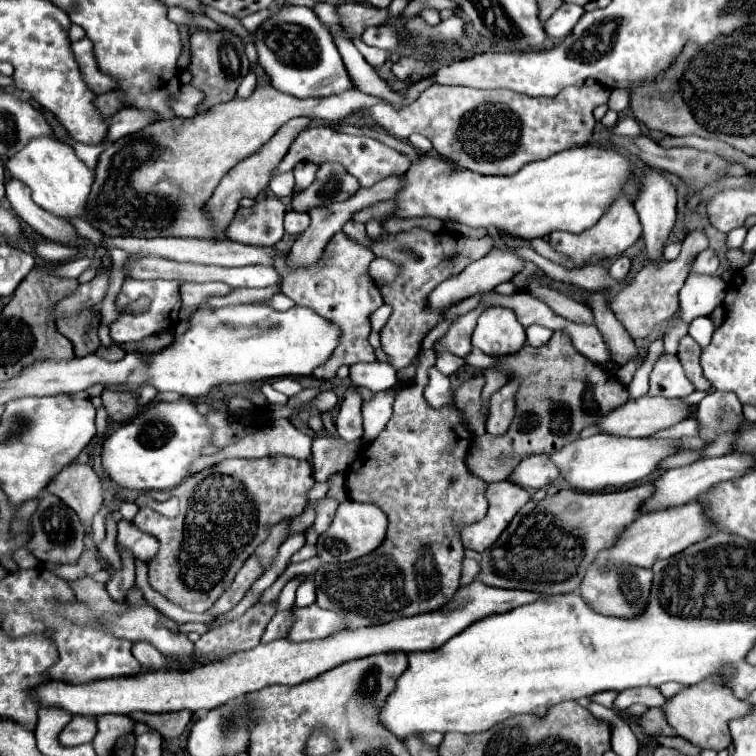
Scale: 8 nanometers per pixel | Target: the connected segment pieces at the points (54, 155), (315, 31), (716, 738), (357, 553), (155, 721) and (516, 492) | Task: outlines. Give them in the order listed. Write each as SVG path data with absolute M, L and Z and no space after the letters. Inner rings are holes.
M34 137L28 145L12 155L6 163L6 169L12 179L22 181L26 187L32 189L32 201L42 209L58 215L62 219L82 217L86 197L94 183L94 171L88 169L72 151L72 147L64 145L54 137Z
M298 5L278 7L254 31L254 43L260 67L270 77L272 87L276 87L282 93L294 95L298 99L332 97L354 87L330 31L324 27L324 23L320 23L316 13L308 7L298 7Z
M726 665L722 675L708 675L704 681L690 685L682 689L680 693L676 693L674 697L670 697L666 705L662 705L668 725L672 725L672 729L676 729L680 737L688 739L690 743L702 749L714 749L714 751L726 749L732 741L730 731L728 731L728 721L736 717L744 717L752 709L752 705L736 699L732 693L732 673L734 671L736 669L732 669L732 665Z
M344 501L338 505L330 529L318 537L318 545L316 545L318 557L324 563L336 563L336 561L344 563L344 561L360 559L372 553L372 549L378 549L378 545L386 537L386 531L388 531L388 517L382 513L382 509L378 509L372 503Z
M178 711L178 713L128 713L128 717L158 729L162 737L176 737L184 733L192 715L190 711Z
M510 481L488 483L486 485L488 513L482 521L460 527L462 545L466 549L482 553L488 545L492 545L504 527L512 521L520 507L524 507L530 499L530 493L524 487L518 487Z

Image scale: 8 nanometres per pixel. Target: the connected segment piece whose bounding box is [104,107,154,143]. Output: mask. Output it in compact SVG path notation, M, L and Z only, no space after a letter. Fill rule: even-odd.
M132 107L130 109L120 109L116 115L106 119L108 131L106 131L104 141L114 143L128 133L140 131L142 127L146 127L152 121L154 121L154 113L144 113L144 111L138 111L138 109L132 109Z

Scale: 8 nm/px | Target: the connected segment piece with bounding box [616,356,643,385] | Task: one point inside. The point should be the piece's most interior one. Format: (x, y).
(626, 373)

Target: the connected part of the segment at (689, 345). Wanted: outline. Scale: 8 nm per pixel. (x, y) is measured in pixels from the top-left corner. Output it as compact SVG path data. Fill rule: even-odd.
M682 337L680 345L678 345L678 359L684 365L684 373L688 375L688 379L692 381L692 385L696 385L698 391L708 391L710 389L710 381L704 379L702 375L702 367L698 363L698 355L700 355L700 345L690 337Z

